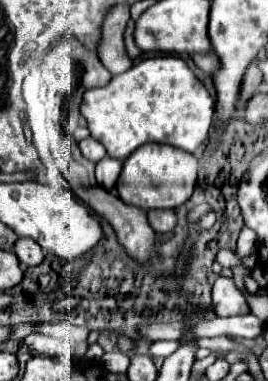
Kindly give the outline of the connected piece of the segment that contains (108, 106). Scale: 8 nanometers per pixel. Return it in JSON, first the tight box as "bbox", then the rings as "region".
{"bbox":[81,56,215,160],"region":[[[177,56],[145,58],[131,70],[113,76],[109,84],[89,88],[81,104],[91,136],[101,140],[107,154],[117,160],[125,160],[147,142],[169,144],[193,154],[209,136],[213,112],[215,104],[209,92]]]}

